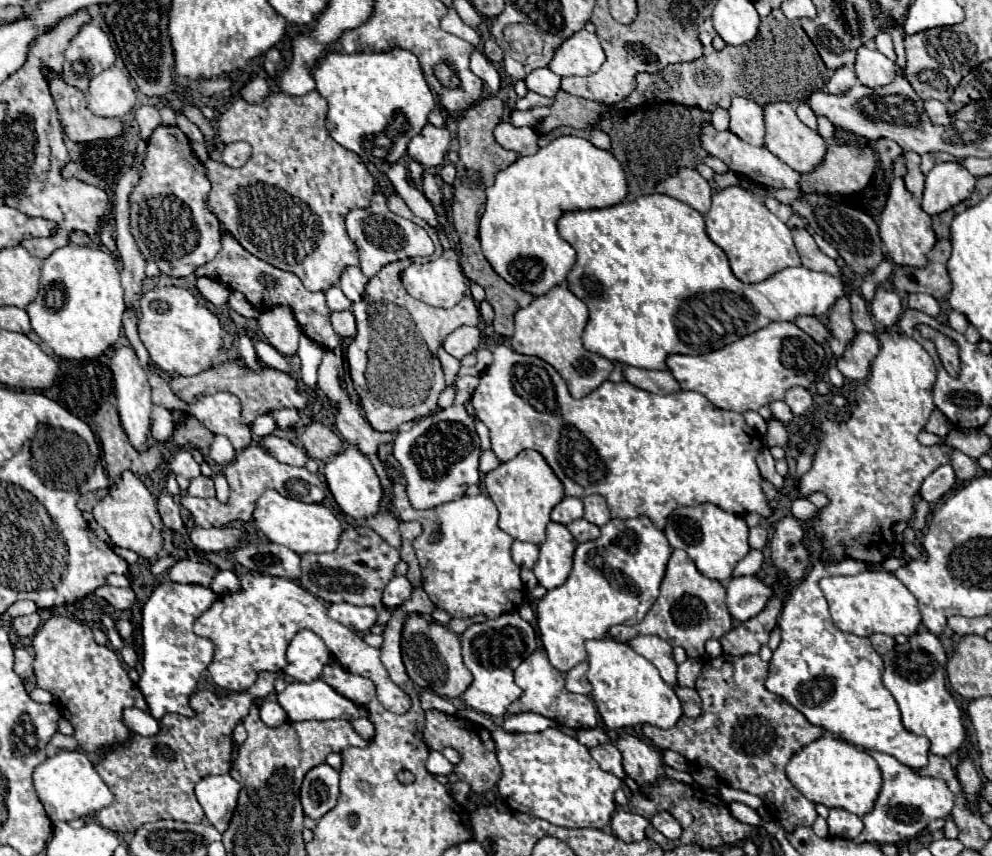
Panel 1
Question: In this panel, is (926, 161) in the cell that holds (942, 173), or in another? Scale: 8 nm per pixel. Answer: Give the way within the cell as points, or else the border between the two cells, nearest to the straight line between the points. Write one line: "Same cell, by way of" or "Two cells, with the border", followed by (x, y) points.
Two cells, with the border (926, 175), (937, 164), (942, 164), (945, 162), (959, 162)

